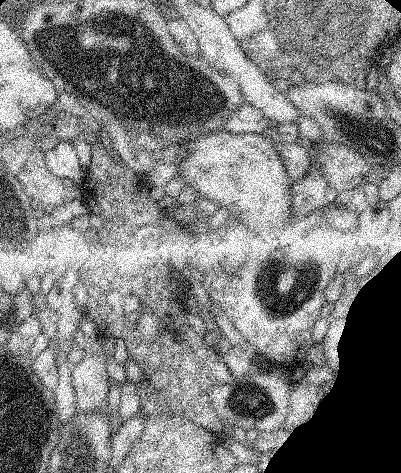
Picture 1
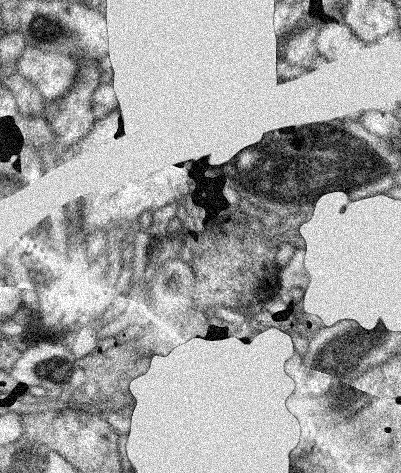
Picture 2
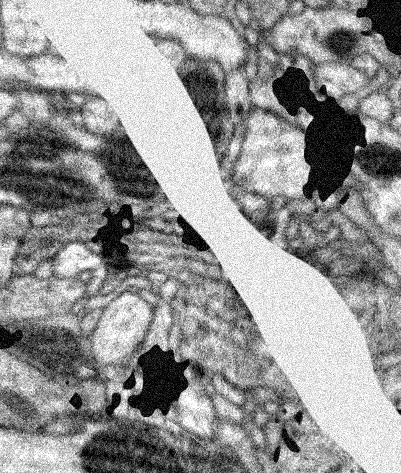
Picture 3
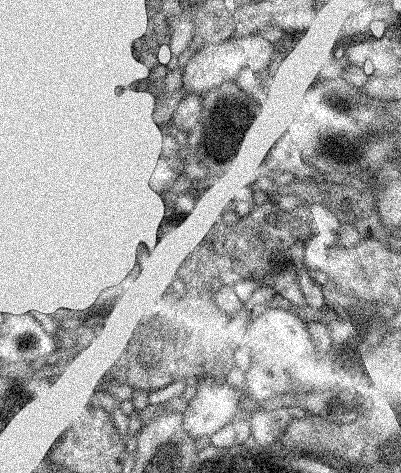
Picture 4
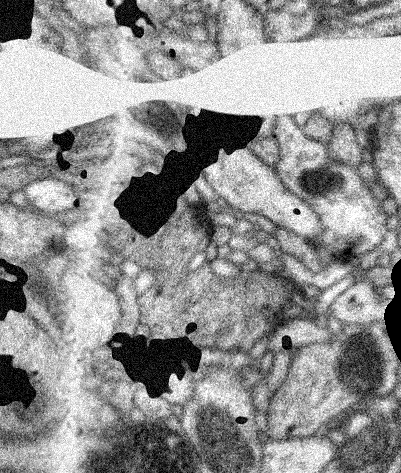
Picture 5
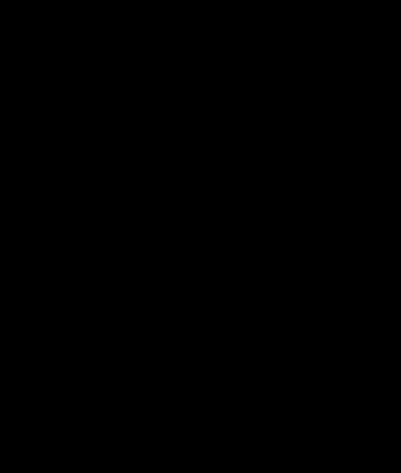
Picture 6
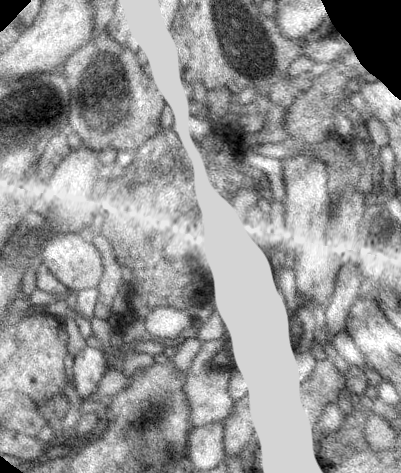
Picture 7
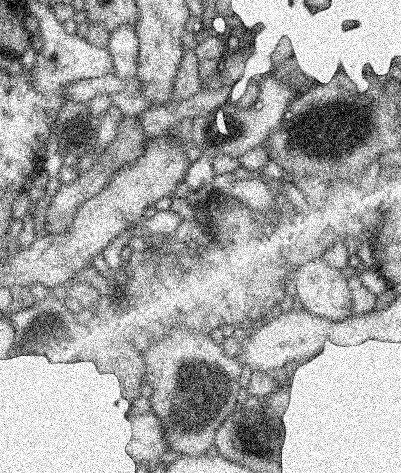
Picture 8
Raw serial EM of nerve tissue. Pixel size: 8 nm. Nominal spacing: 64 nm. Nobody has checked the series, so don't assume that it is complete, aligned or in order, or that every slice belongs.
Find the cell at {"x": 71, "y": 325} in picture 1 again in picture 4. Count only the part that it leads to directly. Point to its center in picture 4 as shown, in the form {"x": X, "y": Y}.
{"x": 262, "y": 379}

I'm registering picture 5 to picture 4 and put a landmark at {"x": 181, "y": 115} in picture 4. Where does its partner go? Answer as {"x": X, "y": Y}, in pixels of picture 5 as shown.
{"x": 174, "y": 68}

